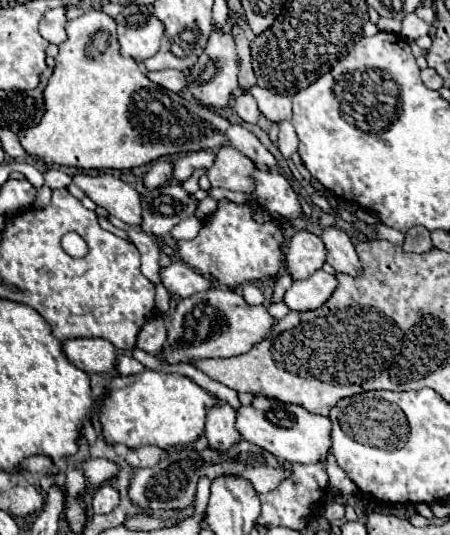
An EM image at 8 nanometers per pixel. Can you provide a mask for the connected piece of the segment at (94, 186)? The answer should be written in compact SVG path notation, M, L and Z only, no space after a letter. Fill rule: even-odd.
M103 173L103 175L73 175L73 183L99 207L105 207L111 215L121 221L137 227L137 219L141 219L141 199L139 193L123 183L121 179Z

